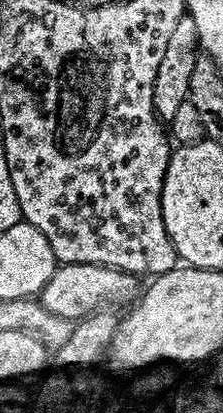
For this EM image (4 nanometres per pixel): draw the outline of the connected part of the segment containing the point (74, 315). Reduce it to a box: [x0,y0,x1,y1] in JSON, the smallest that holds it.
[39,264,138,320]

